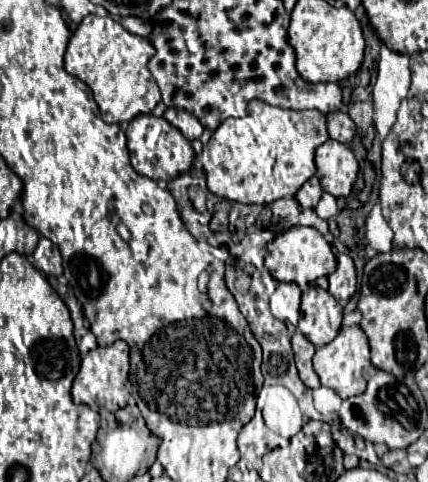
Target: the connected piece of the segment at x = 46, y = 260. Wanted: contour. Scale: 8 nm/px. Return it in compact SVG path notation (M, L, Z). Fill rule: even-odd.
M47 238L39 240L39 244L33 252L33 266L47 276L61 276L61 272L63 272L61 254L51 240L47 240Z

